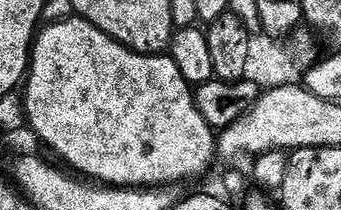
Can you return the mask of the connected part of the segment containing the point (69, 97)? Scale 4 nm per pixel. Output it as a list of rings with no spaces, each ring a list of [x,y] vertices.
[[[81,17],[73,18],[66,19],[63,23],[54,23],[51,27],[43,26],[37,32],[32,44],[28,74],[24,80],[25,122],[29,129],[31,127],[56,154],[62,155],[64,162],[71,163],[75,167],[73,168],[75,172],[83,171],[83,173],[78,173],[102,185],[121,185],[142,189],[147,185],[175,185],[174,183],[180,182],[181,179],[190,179],[193,175],[204,174],[209,169],[210,162],[216,159],[216,131],[208,125],[208,121],[204,121],[192,84],[186,80],[184,73],[180,73],[176,61],[166,53],[141,55],[139,51],[131,51],[124,44],[116,42],[110,35],[105,35],[99,27],[92,25],[88,20]]]

